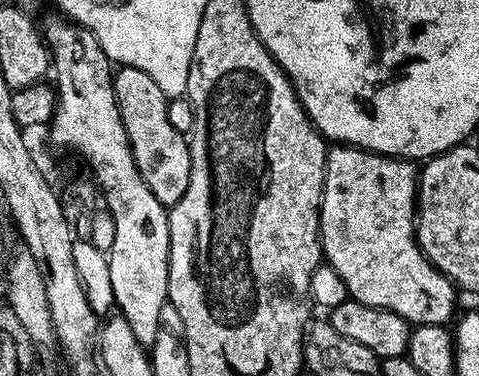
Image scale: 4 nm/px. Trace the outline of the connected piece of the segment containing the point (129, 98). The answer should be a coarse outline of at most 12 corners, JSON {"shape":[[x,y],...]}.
{"shape":[[137,68],[112,89],[142,182],[171,210],[190,186],[188,136]]}

